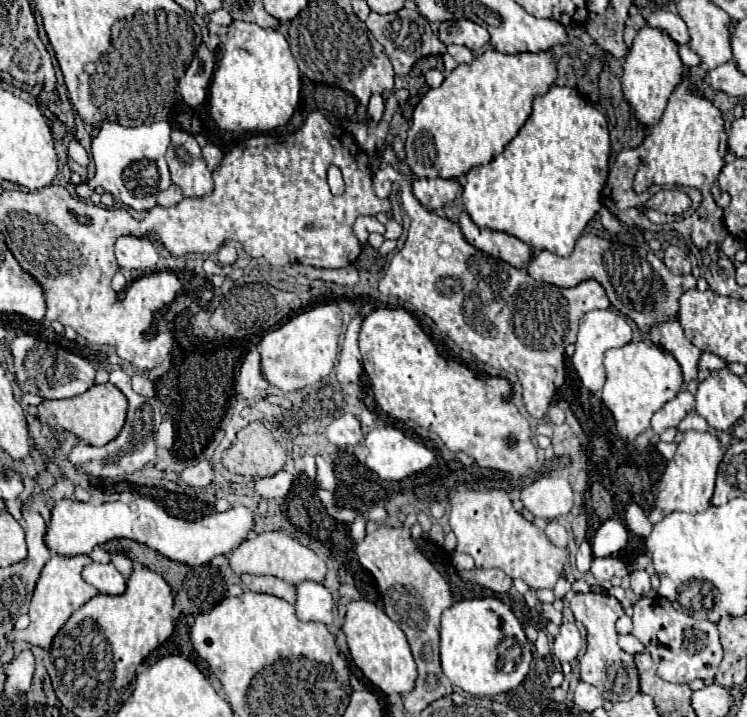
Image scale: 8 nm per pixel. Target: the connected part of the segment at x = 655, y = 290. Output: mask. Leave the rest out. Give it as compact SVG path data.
M591 233L581 235L577 239L575 251L569 257L557 257L549 251L535 251L525 269L533 279L557 287L575 287L587 279L599 281L605 287L611 305L625 317L631 317L643 333L645 329L649 329L649 321L653 321L657 313L673 313L673 317L677 317L681 293L685 289L693 289L697 283L691 273L673 275L649 247L629 247L623 243L611 243Z

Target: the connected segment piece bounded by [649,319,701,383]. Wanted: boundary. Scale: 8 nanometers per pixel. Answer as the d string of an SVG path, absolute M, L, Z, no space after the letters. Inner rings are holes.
M677 319L653 323L651 329L649 329L649 339L655 345L663 347L665 351L669 351L677 359L677 363L683 369L685 383L689 383L689 381L695 379L695 375L697 375L697 361L699 361L701 351L697 347L693 347L685 339L683 329L681 329L681 325L679 325Z

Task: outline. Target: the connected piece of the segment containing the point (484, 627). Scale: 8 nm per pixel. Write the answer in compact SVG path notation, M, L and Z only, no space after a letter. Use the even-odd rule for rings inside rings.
M485 597L485 599L463 599L443 611L441 667L451 685L461 687L465 693L483 697L511 691L525 679L525 675L515 669L531 665L533 659L531 645L525 637L523 625L517 621L513 613L503 613L503 627L501 627L501 617L497 611L511 611L511 609L495 597Z

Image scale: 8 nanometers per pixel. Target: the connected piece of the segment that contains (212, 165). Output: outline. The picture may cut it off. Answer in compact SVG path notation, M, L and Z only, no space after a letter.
M207 143L207 145L203 147L203 157L205 157L205 161L207 161L207 167L209 167L211 171L215 171L215 169L219 167L219 161L221 161L221 157L223 157L223 151L221 151L217 145Z

